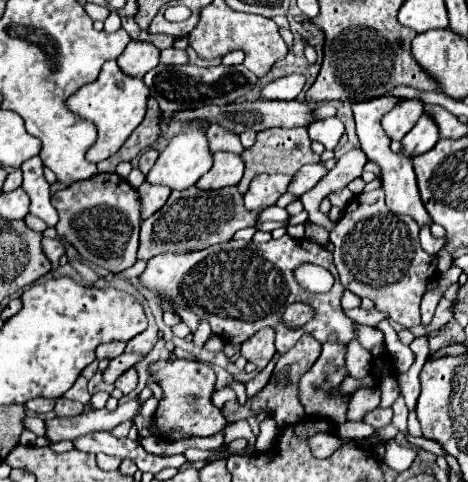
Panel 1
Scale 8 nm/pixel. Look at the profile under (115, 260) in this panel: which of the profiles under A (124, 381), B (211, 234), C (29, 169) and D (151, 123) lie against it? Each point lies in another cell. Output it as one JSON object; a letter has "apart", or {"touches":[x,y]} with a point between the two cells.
{"A":"apart","B":{"touches":[138,239]},"C":{"touches":[54,209]},"D":{"touches":[105,172]}}

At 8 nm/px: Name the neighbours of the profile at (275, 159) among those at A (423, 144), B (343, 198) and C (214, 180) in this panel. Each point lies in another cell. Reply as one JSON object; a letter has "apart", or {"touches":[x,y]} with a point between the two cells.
{"A":"apart","B":"apart","C":{"touches":[243,169]}}

